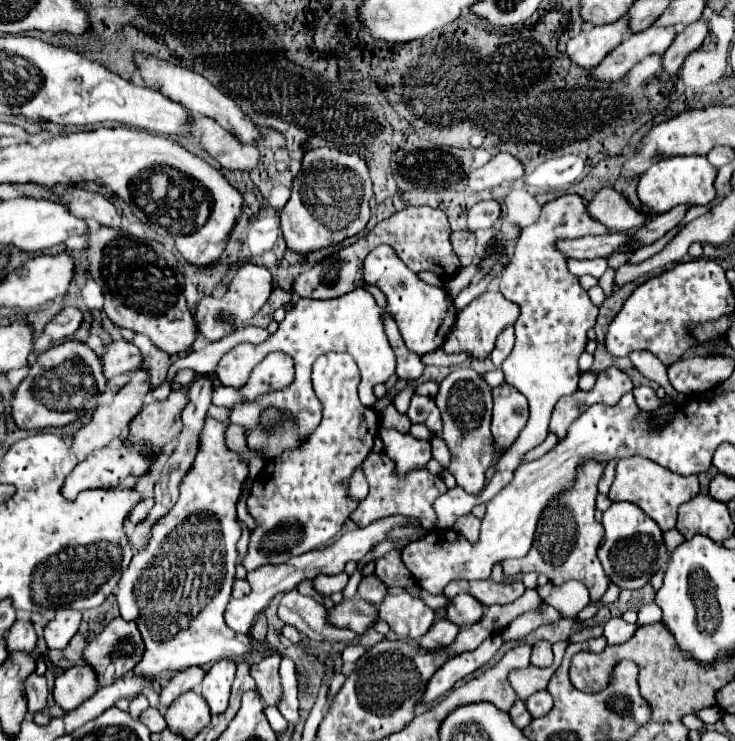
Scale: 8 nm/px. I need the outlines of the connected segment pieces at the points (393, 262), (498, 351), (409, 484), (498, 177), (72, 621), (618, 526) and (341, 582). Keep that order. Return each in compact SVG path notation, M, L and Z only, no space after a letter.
M379 246L371 250L371 254L363 262L363 280L367 286L377 286L387 296L389 304L385 312L391 312L391 316L395 318L405 346L411 352L419 356L433 352L451 332L451 326L455 324L455 306L447 298L447 292L443 288L429 286L427 282L423 282L403 264L401 258L397 258L395 250L391 250L389 246Z
M507 328L507 330L503 330L503 332L499 334L497 344L495 344L493 352L491 352L491 360L493 360L493 364L495 364L497 368L499 368L499 366L503 364L503 360L511 354L511 350L513 350L513 342L515 342L513 328Z
M371 452L363 462L363 470L369 482L369 494L363 502L359 502L359 506L351 514L353 522L357 522L359 526L369 526L371 522L385 516L407 516L407 518L416 518L421 527L427 531L435 528L437 515L432 510L432 505L447 490L439 476L429 474L429 470L415 470L405 478L395 478L393 462L387 458L385 452Z
M497 154L489 164L471 172L469 186L473 190L481 192L481 190L489 190L493 186L499 186L503 182L517 180L523 174L525 174L525 166L521 160L517 160L511 154Z
M59 608L55 618L45 626L45 642L49 648L65 648L75 636L81 622L81 612Z
M613 502L611 508L603 512L603 528L605 536L597 556L613 584L621 588L641 588L657 570L667 568L669 554L665 550L663 532L639 506L631 502Z
M341 572L341 574L335 574L335 576L327 576L327 574L319 574L315 580L313 580L313 588L315 592L319 594L335 594L335 592L341 592L343 586L347 584L347 574Z

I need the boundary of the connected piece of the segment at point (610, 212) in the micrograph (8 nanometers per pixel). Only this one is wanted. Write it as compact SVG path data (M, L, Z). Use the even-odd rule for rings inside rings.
M603 188L595 194L595 198L587 204L591 218L605 224L611 232L615 230L631 230L639 228L645 222L645 214L633 208L617 190Z

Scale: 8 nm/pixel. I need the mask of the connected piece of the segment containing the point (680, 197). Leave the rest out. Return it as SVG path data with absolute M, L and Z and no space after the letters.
M675 156L663 158L653 164L645 174L639 176L637 196L643 206L653 212L671 210L677 204L709 204L715 198L715 180L717 168L713 168L705 156Z

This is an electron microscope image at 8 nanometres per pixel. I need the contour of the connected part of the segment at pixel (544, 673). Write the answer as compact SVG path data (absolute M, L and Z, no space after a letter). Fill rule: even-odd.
M567 641L555 642L552 645L553 652L555 652L555 660L549 668L535 668L535 666L529 666L525 670L513 670L509 674L509 682L513 686L513 690L517 692L519 700L527 700L531 694L539 692L539 690L545 690L547 684L549 684L549 678L553 676L553 672L559 668L561 664L561 658L565 654L565 648L567 648Z

